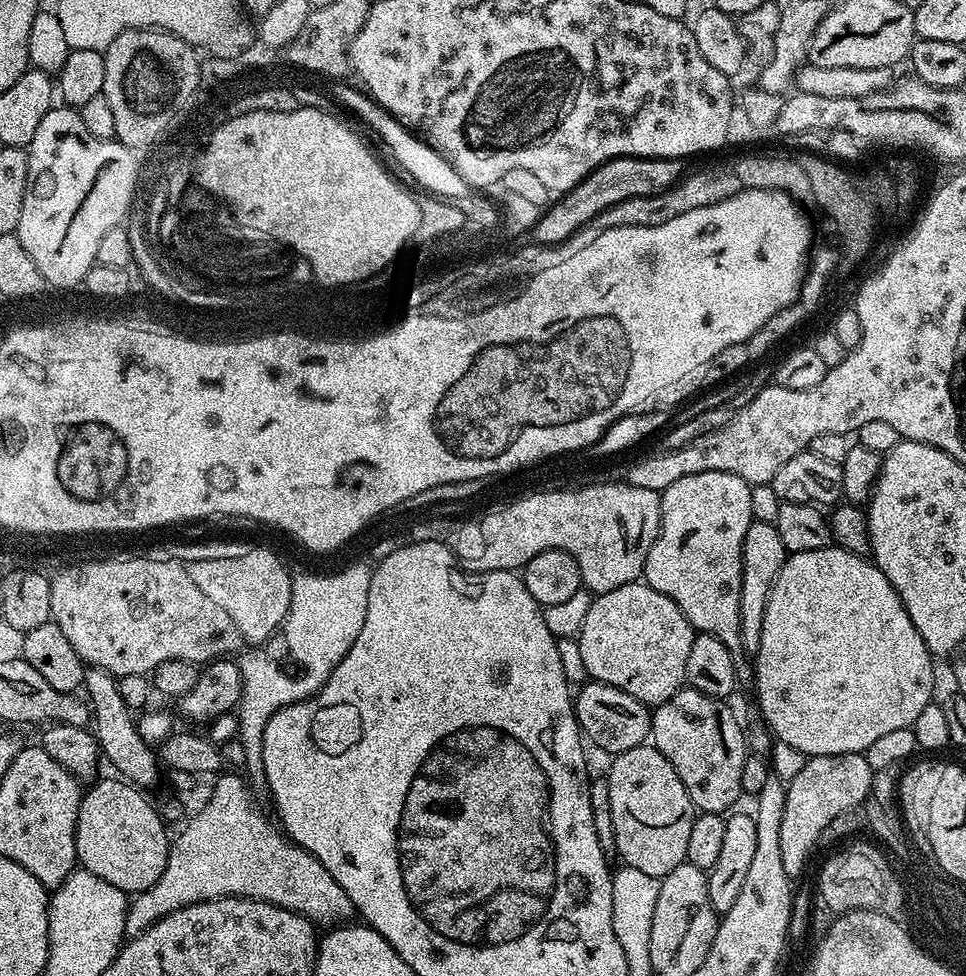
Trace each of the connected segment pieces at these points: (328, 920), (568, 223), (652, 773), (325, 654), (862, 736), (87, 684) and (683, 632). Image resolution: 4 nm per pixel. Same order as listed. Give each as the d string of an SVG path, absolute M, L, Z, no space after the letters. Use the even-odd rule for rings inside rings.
M243 775L215 777L212 796L197 813L190 816L189 824L180 833L171 837L166 858L166 870L150 890L139 893L128 905L128 917L124 923L125 937L131 938L142 934L156 920L174 910L182 910L191 904L203 900L217 900L219 896L249 896L251 900L265 900L283 908L297 912L299 916L307 916L317 925L340 926L351 921L354 909L346 890L334 882L330 870L318 862L304 848L289 842L277 828L272 828L270 821L264 817L262 809L256 805L252 792L248 789L249 781Z
M619 156L616 160L607 160L599 164L585 180L578 182L570 191L553 199L539 213L536 225L531 225L530 236L539 245L561 244L570 238L590 218L602 214L626 198L642 198L650 194L662 194L676 183L677 173L672 173L673 161L659 156Z
M645 742L634 746L634 750L617 752L611 760L606 779L610 790L610 814L614 822L615 855L620 855L624 864L634 866L634 870L663 878L670 874L670 870L687 861L690 826L694 826L698 809L692 805L690 794L686 794L686 786L682 786L682 778L678 778L674 766L670 766L670 762L666 762L663 754L651 743Z
M352 564L329 576L293 575L289 612L282 625L284 640L292 652L244 650L239 653L242 694L238 705L238 739L244 744L244 764L249 777L260 778L264 774L260 755L266 722L270 722L279 708L315 696L350 646L354 646L358 630L362 630L362 622L366 622L371 577L372 568L364 564Z
M835 546L794 552L785 559L782 570L768 595L766 618L762 618L762 638L758 650L754 653L756 700L760 703L760 712L764 715L765 722L768 723L767 731L775 739L777 736L782 743L789 744L796 752L805 752L803 755L808 758L851 752L863 754L875 740L882 738L885 734L911 728L914 718L918 718L920 711L933 703L932 663L934 663L934 657L928 651L926 642L922 642L922 634L918 634L914 622L910 622L910 614L906 614L906 606L902 606L902 598L898 598L886 574L882 574L882 570L876 567L871 559L856 556L853 552L847 552L845 548Z
M89 667L84 673L82 692L90 701L91 717L94 719L94 726L96 724L96 743L100 746L103 759L112 763L112 768L116 771L113 773L141 790L154 787L160 780L162 765L153 745L144 741L139 734L133 709L128 708L126 702L122 702L117 677L111 676L101 668Z
M637 582L618 586L618 590L599 593L582 622L578 641L587 675L595 683L614 686L630 694L630 698L638 698L638 702L655 706L674 698L674 694L685 687L684 675L693 635L692 624L682 614L682 610L678 610L678 606L666 598L666 594L658 594L658 590L649 584Z

